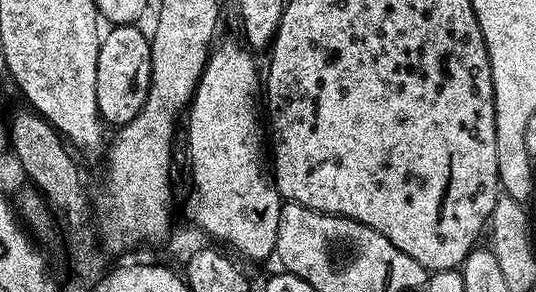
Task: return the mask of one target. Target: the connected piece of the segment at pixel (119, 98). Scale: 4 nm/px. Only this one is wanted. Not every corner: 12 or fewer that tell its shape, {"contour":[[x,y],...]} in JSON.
{"contour":[[136,24],[98,47],[101,122],[130,123],[152,86],[152,43]]}

